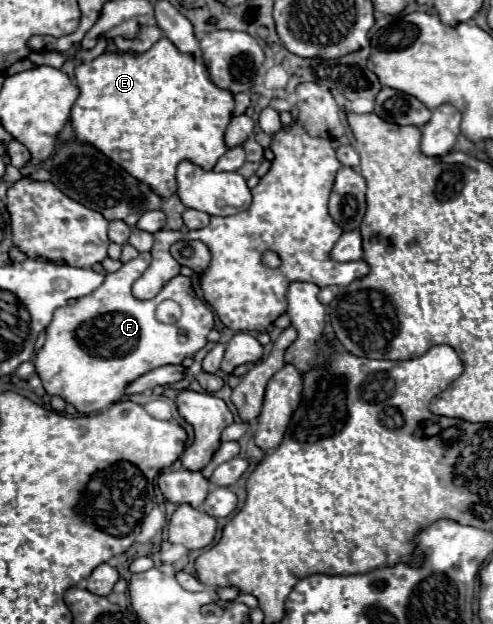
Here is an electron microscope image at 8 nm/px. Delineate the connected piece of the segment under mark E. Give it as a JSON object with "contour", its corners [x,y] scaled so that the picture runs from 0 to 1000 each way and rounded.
{"contour":[[[327,59],[294,85],[209,85],[181,101],[160,101],[152,107],[152,130],[160,159],[144,171],[144,200],[156,220],[197,232],[225,258],[282,290],[294,290],[331,319],[359,306],[355,271],[371,255],[428,274],[460,242],[456,207],[473,188],[473,152],[440,143],[424,130],[416,104],[391,88],[367,85],[339,59]]]}

